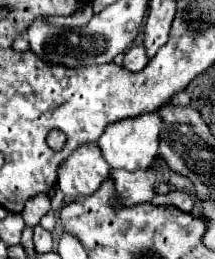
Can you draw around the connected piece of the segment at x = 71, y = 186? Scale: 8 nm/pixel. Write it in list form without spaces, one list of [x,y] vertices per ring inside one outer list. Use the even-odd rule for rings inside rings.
[[[95,144],[79,146],[57,170],[57,184],[65,196],[87,198],[111,174]]]

